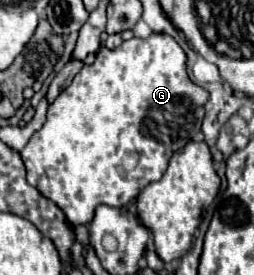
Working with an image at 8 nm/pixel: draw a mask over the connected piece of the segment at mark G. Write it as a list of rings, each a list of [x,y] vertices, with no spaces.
[[[153,34],[149,40],[131,38],[115,50],[103,46],[95,62],[83,66],[73,82],[49,106],[47,122],[21,150],[27,182],[45,198],[53,200],[71,224],[89,224],[95,206],[107,204],[123,208],[137,198],[145,184],[165,174],[171,156],[199,134],[207,98],[209,94],[189,80],[185,52],[171,36]]]

